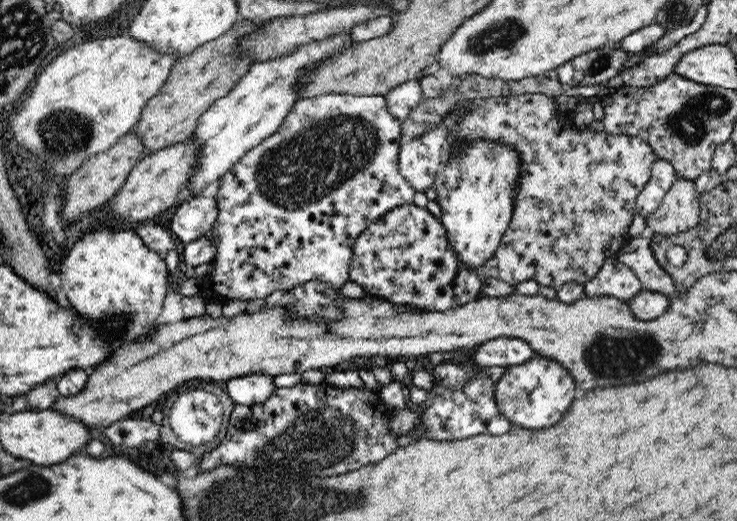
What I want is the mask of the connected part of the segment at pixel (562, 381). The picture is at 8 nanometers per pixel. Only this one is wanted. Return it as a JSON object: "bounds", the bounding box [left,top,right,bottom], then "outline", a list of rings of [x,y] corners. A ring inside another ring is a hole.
{"bounds":[494,354,575,430],"outline":[[[536,354],[522,364],[504,367],[502,378],[494,384],[494,399],[512,426],[540,430],[554,426],[570,410],[575,390],[575,380],[567,368],[553,358]]]}

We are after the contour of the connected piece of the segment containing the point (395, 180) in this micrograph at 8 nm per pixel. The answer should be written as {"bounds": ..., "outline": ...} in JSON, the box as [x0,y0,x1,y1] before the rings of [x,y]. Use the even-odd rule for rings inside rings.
{"bounds":[206,94,417,301],"outline":[[[324,94],[318,97],[298,99],[290,108],[290,113],[282,122],[278,132],[271,134],[258,146],[249,150],[230,170],[219,180],[220,187],[214,198],[218,205],[218,216],[214,220],[207,236],[210,245],[214,245],[214,258],[208,262],[212,271],[206,275],[210,279],[210,290],[215,301],[227,300],[265,300],[276,290],[288,291],[294,286],[301,285],[309,280],[319,280],[336,290],[350,281],[349,272],[354,254],[353,246],[370,224],[382,218],[393,208],[413,203],[417,191],[399,171],[399,150],[401,147],[402,120],[396,119],[390,110],[384,95],[350,95]]]}

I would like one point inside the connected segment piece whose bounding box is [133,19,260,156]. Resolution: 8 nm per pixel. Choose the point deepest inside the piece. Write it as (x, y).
(196, 81)

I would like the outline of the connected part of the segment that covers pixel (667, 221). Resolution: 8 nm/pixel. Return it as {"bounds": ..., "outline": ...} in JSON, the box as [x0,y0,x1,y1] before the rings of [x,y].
{"bounds":[646,177,701,234],"outline":[[[681,177],[674,181],[660,206],[646,217],[649,232],[678,234],[690,230],[699,222],[701,194],[698,193],[696,183]]]}

